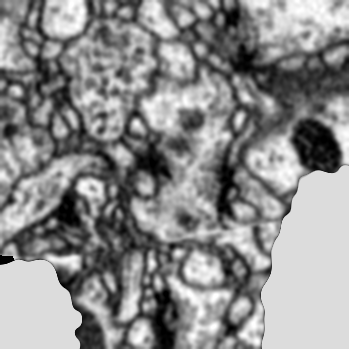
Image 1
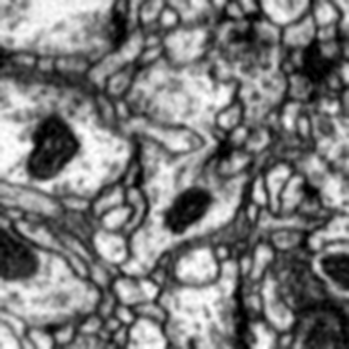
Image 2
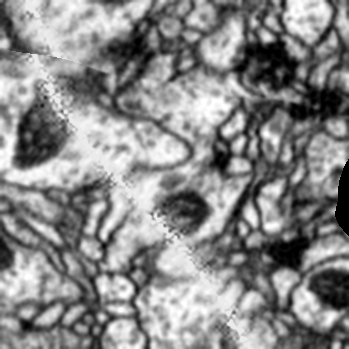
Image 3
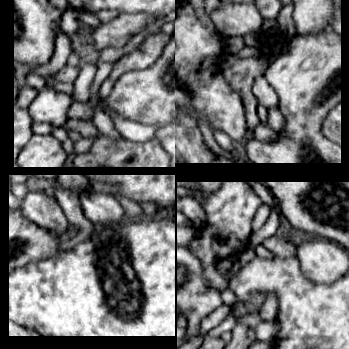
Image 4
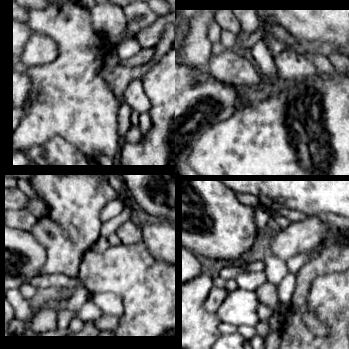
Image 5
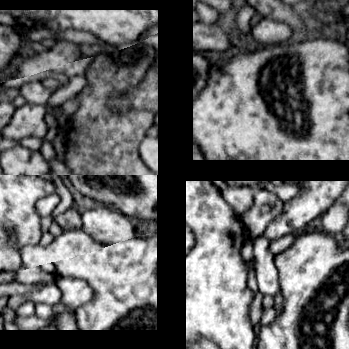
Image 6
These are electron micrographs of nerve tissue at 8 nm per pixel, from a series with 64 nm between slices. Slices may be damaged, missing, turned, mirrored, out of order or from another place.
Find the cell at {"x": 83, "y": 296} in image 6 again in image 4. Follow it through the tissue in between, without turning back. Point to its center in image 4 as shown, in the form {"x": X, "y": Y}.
{"x": 268, "y": 313}

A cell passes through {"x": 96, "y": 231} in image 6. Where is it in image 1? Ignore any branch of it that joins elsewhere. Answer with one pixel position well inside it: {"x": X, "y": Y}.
{"x": 202, "y": 268}

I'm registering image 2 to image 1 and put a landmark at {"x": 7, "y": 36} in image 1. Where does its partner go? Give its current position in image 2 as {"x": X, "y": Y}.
{"x": 347, "y": 20}

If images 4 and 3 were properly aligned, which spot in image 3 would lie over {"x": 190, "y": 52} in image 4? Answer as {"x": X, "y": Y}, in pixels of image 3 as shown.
{"x": 347, "y": 88}

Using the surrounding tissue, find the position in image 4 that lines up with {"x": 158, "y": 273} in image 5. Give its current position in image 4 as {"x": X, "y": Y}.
{"x": 307, "y": 284}

